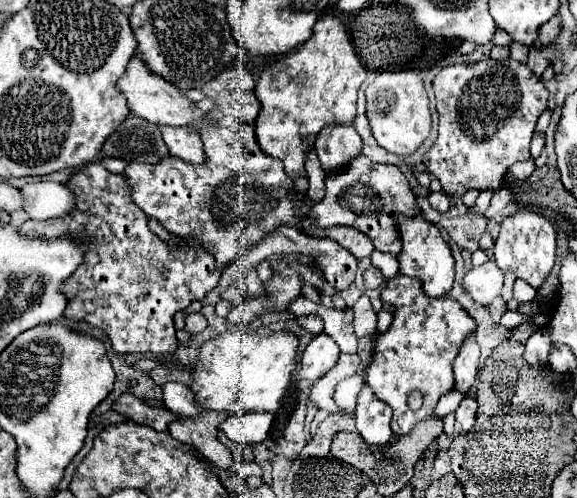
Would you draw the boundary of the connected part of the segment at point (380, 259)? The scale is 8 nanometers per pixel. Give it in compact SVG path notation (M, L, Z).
M374 251L372 257L370 257L370 261L372 261L374 267L382 269L384 277L390 277L390 275L396 275L398 273L398 259L396 259L396 255Z

